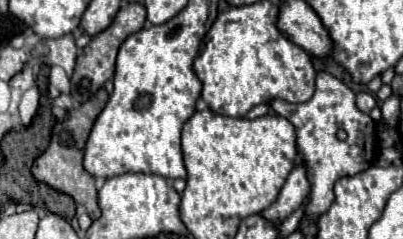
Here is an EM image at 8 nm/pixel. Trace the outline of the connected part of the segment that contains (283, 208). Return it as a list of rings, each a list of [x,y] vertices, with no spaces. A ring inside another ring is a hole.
[[[298,161],[296,167],[290,171],[276,203],[272,203],[266,211],[260,215],[266,219],[286,219],[292,211],[300,207],[304,197],[310,193],[310,179],[308,179],[308,167],[304,161]]]

